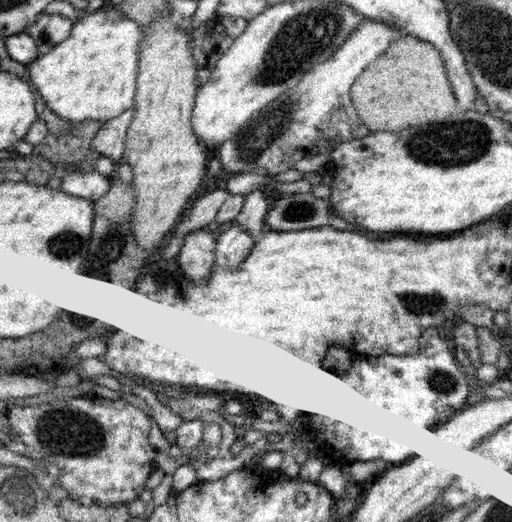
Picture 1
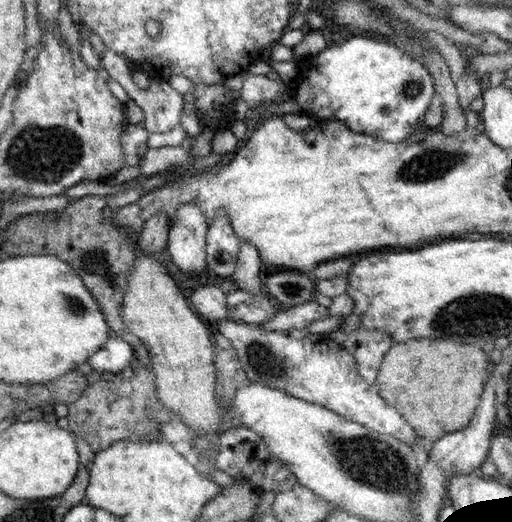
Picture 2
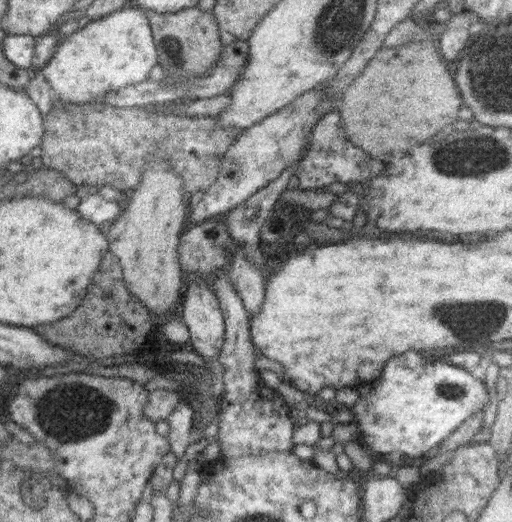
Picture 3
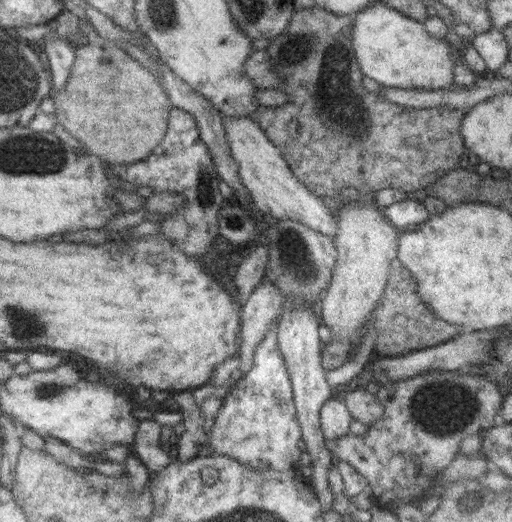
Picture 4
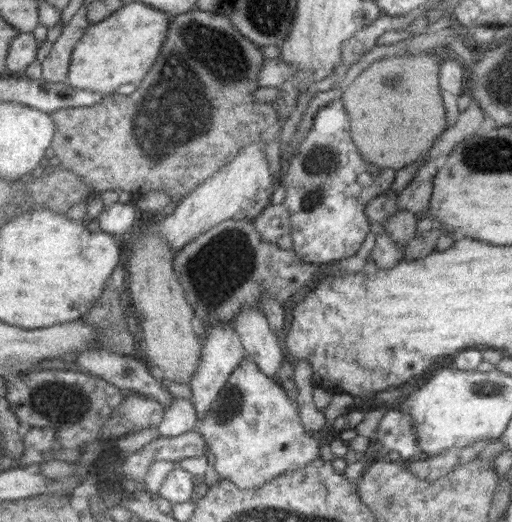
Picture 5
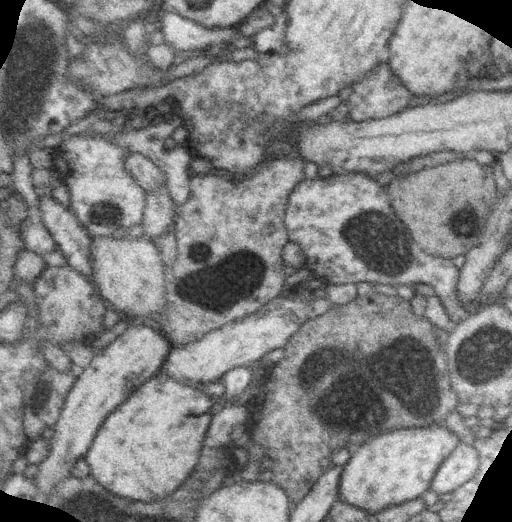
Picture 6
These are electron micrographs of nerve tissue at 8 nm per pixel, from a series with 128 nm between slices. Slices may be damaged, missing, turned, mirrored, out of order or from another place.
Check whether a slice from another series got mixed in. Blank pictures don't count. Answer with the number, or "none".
none

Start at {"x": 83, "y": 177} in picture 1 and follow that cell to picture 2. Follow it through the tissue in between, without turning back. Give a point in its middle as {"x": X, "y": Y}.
{"x": 113, "y": 357}

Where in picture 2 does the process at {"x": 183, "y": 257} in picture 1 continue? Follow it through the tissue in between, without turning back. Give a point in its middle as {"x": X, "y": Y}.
{"x": 188, "y": 226}

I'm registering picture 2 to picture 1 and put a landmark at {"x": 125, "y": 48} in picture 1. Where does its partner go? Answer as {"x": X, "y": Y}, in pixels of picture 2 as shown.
{"x": 175, "y": 491}

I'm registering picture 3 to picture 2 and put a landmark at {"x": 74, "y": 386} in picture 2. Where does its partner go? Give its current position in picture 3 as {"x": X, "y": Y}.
{"x": 48, "y": 183}

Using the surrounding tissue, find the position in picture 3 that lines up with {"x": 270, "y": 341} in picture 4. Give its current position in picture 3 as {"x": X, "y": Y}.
{"x": 241, "y": 341}

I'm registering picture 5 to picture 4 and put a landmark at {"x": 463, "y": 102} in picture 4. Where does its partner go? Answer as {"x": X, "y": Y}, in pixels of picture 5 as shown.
{"x": 48, "y": 102}

